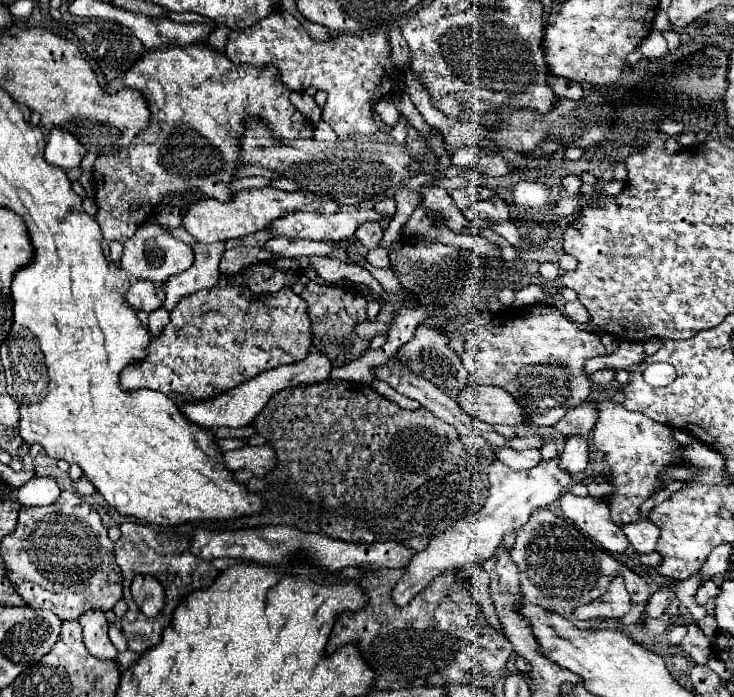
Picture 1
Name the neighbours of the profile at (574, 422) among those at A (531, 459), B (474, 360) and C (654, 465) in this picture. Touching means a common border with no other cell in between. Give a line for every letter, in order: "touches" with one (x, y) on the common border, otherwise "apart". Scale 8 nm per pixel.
A: apart
B: touches (568, 412)
C: touches (594, 421)

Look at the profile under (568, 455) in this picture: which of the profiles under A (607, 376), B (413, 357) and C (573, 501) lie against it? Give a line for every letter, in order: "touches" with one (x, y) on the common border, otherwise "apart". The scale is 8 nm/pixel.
A: apart
B: apart
C: apart

